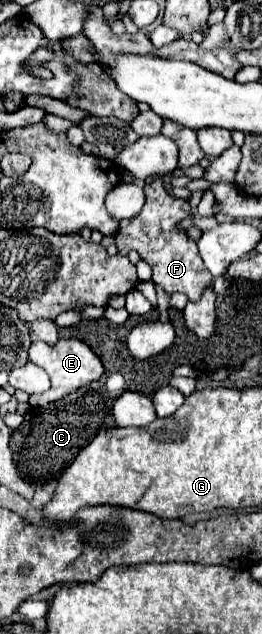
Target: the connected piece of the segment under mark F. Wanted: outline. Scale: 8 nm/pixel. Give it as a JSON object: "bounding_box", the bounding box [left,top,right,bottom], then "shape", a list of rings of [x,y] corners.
{"bounding_box":[115,177,213,301],"shape":[[[161,177],[153,179],[145,187],[145,205],[141,213],[133,219],[125,219],[119,223],[119,231],[115,235],[115,245],[119,249],[119,255],[127,255],[131,249],[137,249],[141,259],[145,259],[153,269],[153,281],[161,285],[167,293],[181,291],[189,297],[189,301],[197,301],[201,297],[201,289],[213,281],[211,273],[201,265],[201,257],[197,257],[197,245],[187,235],[179,235],[179,229],[175,223],[185,219],[191,213],[191,207],[185,199],[171,197]]]}

